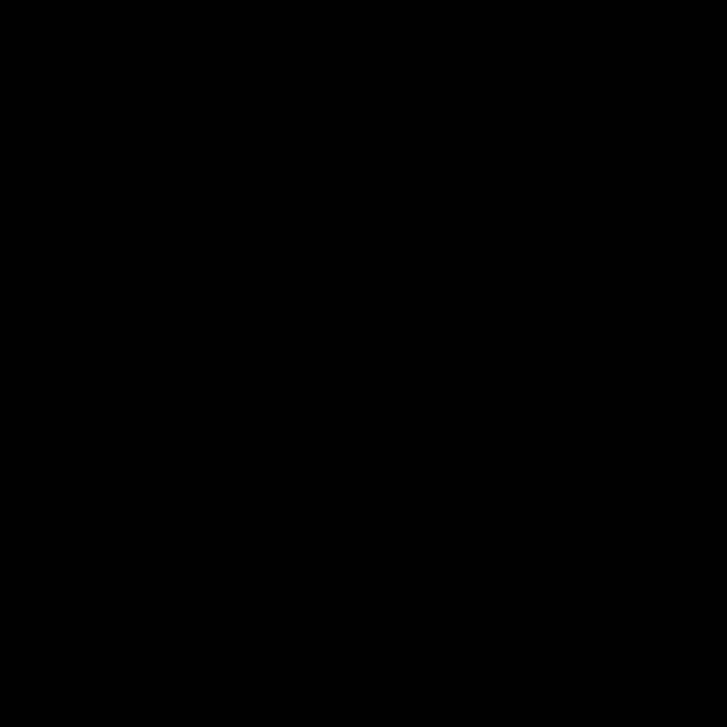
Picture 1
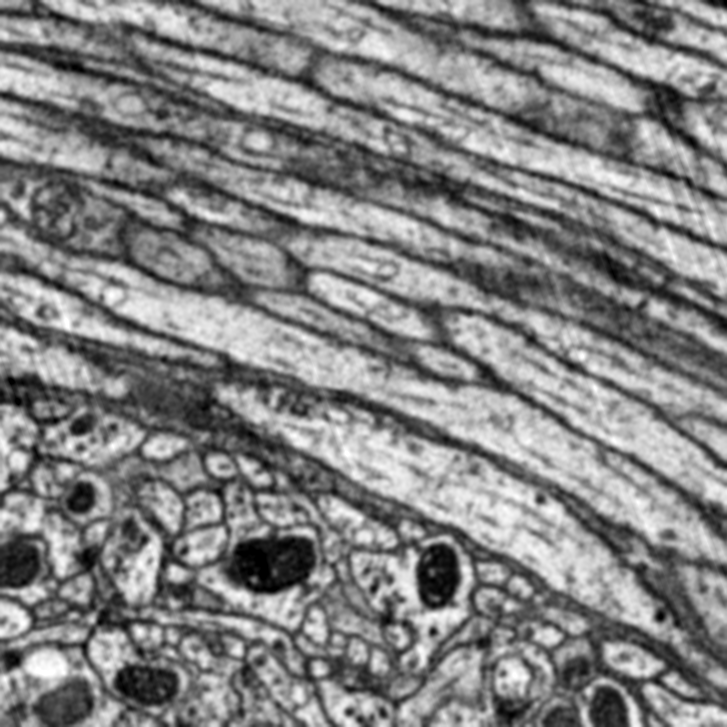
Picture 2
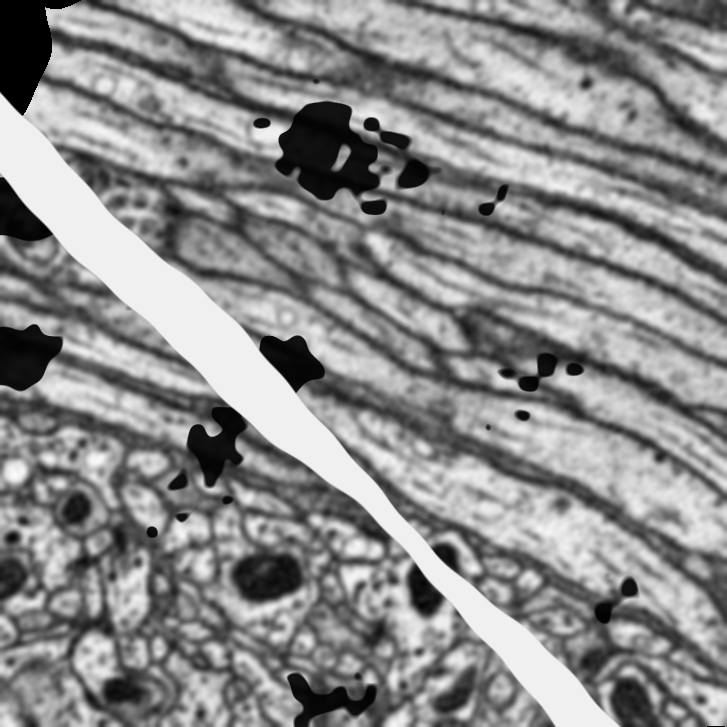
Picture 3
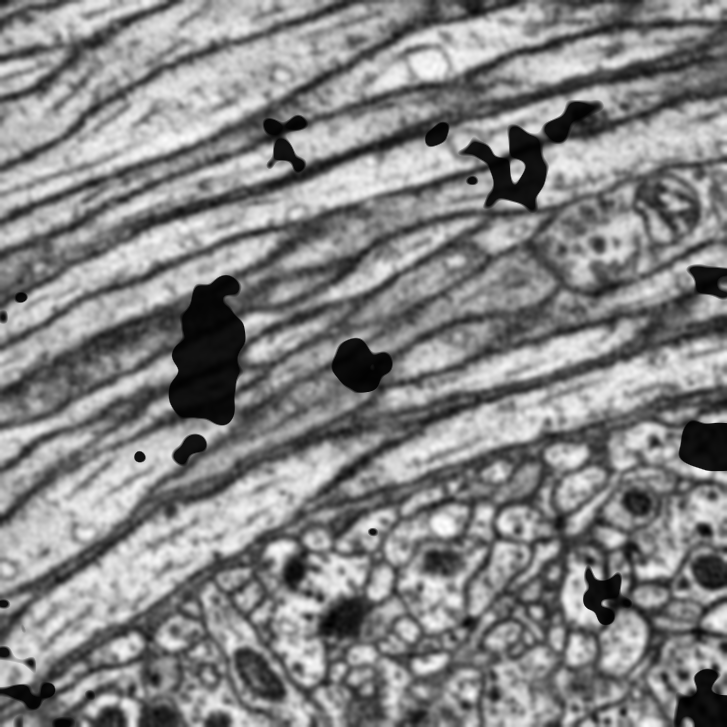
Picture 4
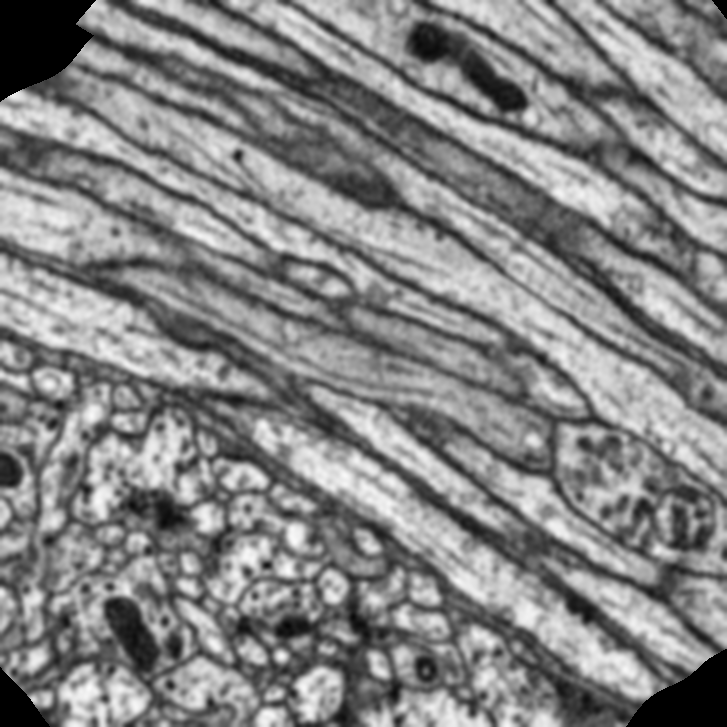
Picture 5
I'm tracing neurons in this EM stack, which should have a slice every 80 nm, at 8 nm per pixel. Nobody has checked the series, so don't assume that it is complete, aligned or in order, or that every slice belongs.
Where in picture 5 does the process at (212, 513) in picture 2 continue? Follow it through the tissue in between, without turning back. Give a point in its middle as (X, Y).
(335, 587)

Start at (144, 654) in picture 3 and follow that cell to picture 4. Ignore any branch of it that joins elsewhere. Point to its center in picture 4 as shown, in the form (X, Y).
(581, 649)

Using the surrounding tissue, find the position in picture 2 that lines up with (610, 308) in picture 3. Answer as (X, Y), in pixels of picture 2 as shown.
(596, 322)

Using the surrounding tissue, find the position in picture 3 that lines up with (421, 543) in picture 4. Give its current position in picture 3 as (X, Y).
(291, 557)

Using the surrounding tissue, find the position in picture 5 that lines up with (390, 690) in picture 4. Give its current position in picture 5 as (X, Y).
(133, 589)

